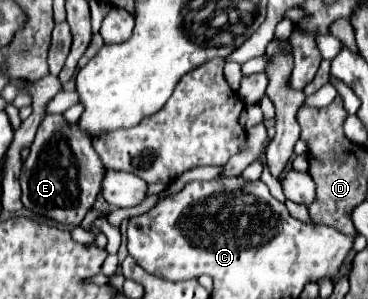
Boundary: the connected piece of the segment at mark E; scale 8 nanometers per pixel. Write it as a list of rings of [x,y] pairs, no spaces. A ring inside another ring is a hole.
[[[62,114],[44,116],[30,146],[30,154],[22,164],[22,204],[34,214],[78,226],[100,192],[102,174],[104,166],[92,148],[92,140],[86,138],[76,124],[68,124]]]

